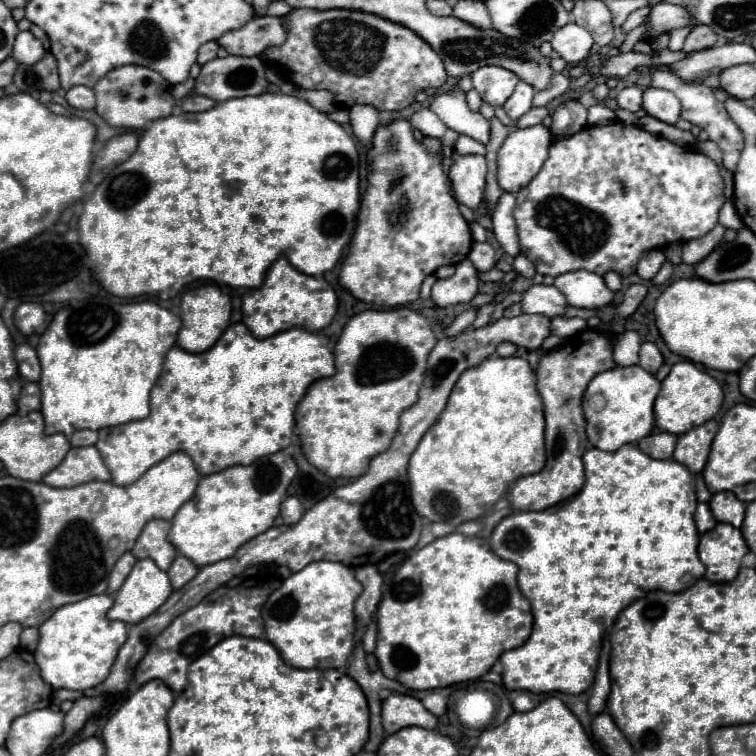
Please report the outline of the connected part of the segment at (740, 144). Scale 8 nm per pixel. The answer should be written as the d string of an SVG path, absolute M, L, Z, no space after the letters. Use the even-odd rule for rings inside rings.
M654 71L652 73L652 87L660 87L660 89L668 89L672 91L680 103L682 103L682 119L690 121L692 125L698 125L700 129L704 129L708 133L708 139L714 141L722 153L724 153L724 159L722 159L722 165L734 173L736 171L736 163L740 159L740 153L744 149L744 137L742 137L742 131L738 129L738 125L728 117L726 109L724 109L724 103L720 103L712 89L706 87L704 83L696 83L696 81L684 81L680 79L678 75L674 73L664 73L664 71Z

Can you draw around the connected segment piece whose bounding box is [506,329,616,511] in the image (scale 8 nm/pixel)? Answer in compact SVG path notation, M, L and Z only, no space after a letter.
M586 329L576 337L566 339L566 343L554 351L542 355L538 365L538 391L544 401L546 417L546 465L540 473L520 477L512 483L506 499L514 511L544 511L572 495L576 495L584 485L584 465L582 455L586 451L588 439L584 433L586 421L582 415L582 395L588 381L602 371L616 367L612 359L612 335Z

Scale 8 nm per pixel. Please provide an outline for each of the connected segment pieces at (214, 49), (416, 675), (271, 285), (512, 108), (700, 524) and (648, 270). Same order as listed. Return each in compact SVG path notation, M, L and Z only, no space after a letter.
M208 41L208 43L204 43L204 45L200 47L200 51L198 51L198 63L204 65L204 63L208 63L210 59L214 59L216 53L218 53L218 49L220 49L220 45L218 45L216 41Z
M458 531L414 551L396 571L392 591L378 609L378 643L374 653L382 673L410 689L448 687L488 673L504 651L520 647L532 633L530 603L520 593L516 575L518 567L496 557L486 539L466 537Z
M282 255L268 269L268 275L258 289L250 289L242 301L244 325L258 337L266 339L280 331L288 331L292 327L304 327L308 331L320 331L336 315L336 293L334 289L320 277L310 277L294 269L288 259Z
M520 81L514 89L514 93L508 97L508 101L502 105L502 109L506 111L506 115L516 121L518 117L522 117L526 111L532 109L532 97L534 97L534 87Z
M698 503L698 509L694 513L694 521L696 521L696 527L700 533L706 533L708 529L712 529L716 525L716 519L714 519L708 503Z
M652 249L652 251L648 251L648 253L640 259L636 273L638 273L642 279L648 279L648 281L650 281L650 279L658 273L658 269L662 267L664 261L666 261L664 253L662 253L660 249Z

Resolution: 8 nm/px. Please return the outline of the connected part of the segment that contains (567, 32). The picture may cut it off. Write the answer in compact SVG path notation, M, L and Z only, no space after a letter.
M568 23L568 25L560 27L552 37L554 51L568 63L584 61L592 49L592 45L594 45L592 35L576 23Z

